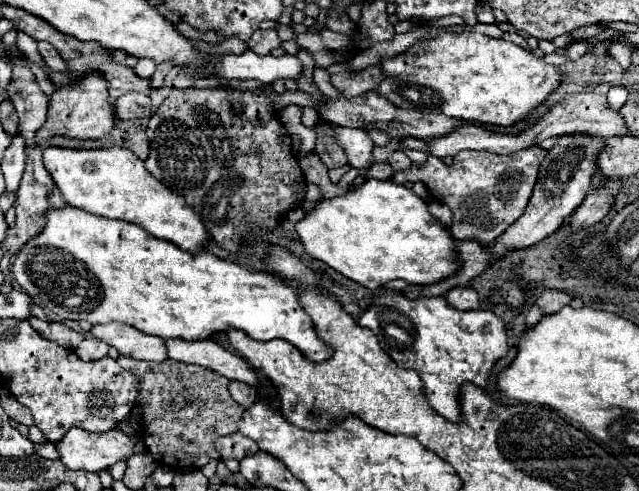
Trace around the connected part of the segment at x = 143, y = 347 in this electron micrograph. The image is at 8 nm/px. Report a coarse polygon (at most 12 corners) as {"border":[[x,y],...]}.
{"border":[[122,322],[98,324],[94,338],[136,360],[168,358],[162,338]]}

